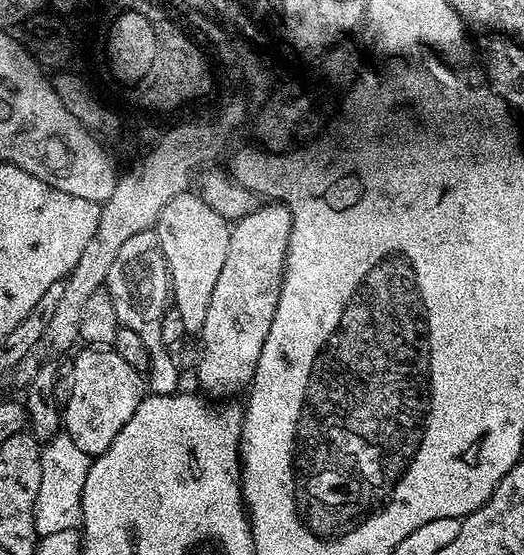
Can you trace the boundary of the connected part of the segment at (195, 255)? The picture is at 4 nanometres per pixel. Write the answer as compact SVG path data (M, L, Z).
M187 190L162 209L154 230L166 257L171 302L188 332L198 333L202 325L206 325L210 296L214 294L214 284L226 262L226 248L230 246L232 232L229 220L214 213L200 194Z

